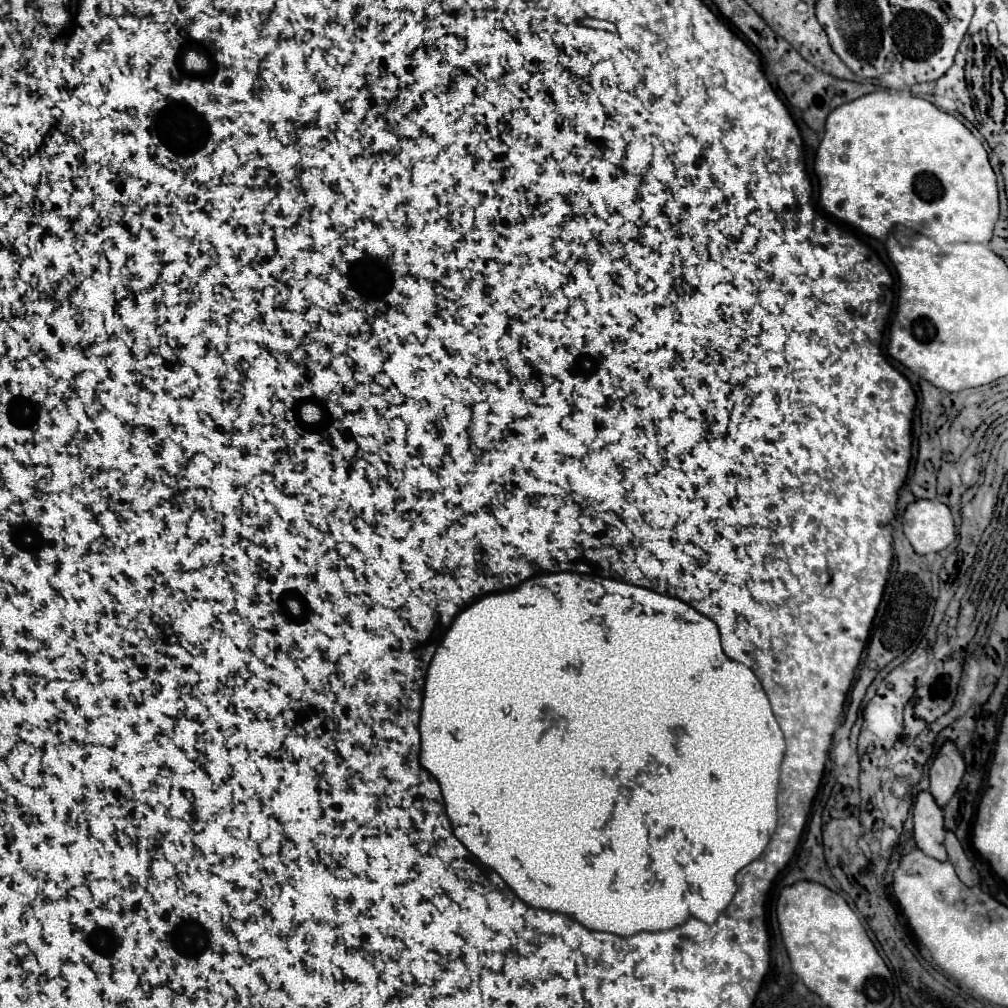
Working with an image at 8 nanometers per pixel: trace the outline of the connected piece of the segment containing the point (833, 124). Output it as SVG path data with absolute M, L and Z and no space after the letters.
M875 91L875 93L867 93L859 99L853 99L849 103L839 105L837 109L833 109L833 113L829 113L829 117L827 117L825 135L817 149L815 173L819 179L819 187L821 187L821 195L819 195L821 207L836 219L861 229L865 235L879 239L879 241L887 239L887 233L893 225L905 225L905 227L933 239L935 243L987 243L993 235L993 225L999 219L997 177L989 165L985 147L957 117L953 117L945 111L939 111L933 103L929 103L927 99L923 99L919 95L895 93L895 91Z

